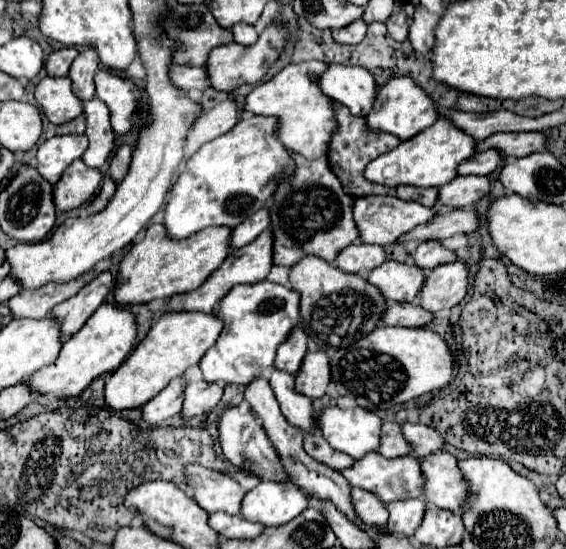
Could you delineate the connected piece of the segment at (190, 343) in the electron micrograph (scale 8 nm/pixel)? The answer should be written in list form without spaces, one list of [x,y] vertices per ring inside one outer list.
[[[170,311],[164,313],[148,331],[148,335],[136,345],[136,349],[128,355],[128,359],[110,375],[106,381],[106,403],[116,409],[132,409],[142,407],[154,395],[158,395],[174,377],[184,375],[184,371],[192,365],[198,365],[204,357],[204,351],[216,343],[224,321],[214,313],[200,311]]]

